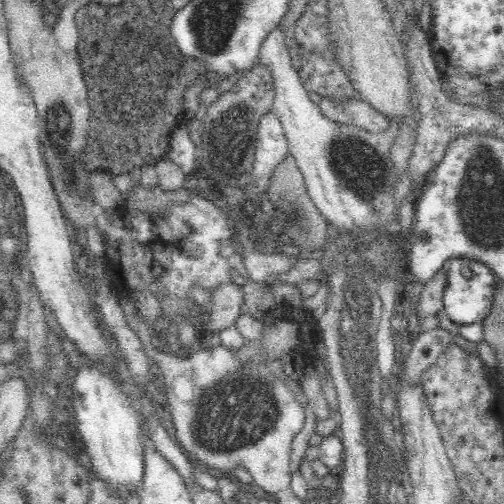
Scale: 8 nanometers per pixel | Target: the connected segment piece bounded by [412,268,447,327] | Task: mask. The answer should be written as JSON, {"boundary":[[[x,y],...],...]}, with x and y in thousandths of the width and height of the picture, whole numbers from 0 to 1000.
{"boundary":[[[873,534],[861,552],[853,552],[837,571],[831,585],[829,613],[821,619],[819,649],[823,639],[841,635],[855,625],[865,625],[879,613],[879,579],[887,562],[887,544]]]}

